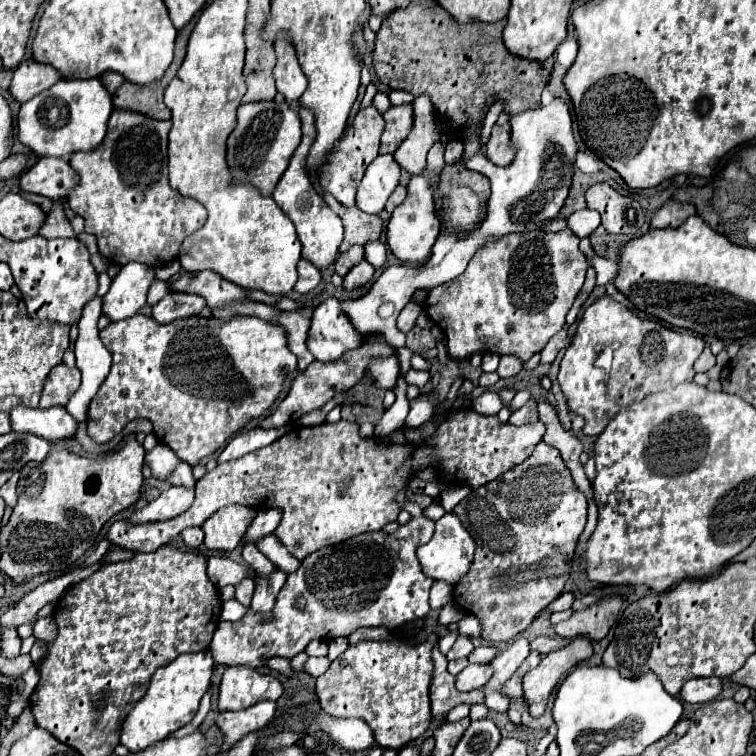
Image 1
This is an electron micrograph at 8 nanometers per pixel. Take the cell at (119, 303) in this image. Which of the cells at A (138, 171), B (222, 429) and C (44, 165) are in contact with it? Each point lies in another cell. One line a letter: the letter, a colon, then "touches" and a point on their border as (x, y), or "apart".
A: touches (141, 262)
B: touches (124, 319)
C: apart

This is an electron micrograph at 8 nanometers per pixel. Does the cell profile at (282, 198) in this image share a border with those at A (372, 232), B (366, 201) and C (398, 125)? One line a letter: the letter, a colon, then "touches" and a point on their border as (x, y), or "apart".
A: touches (338, 217)
B: apart
C: apart

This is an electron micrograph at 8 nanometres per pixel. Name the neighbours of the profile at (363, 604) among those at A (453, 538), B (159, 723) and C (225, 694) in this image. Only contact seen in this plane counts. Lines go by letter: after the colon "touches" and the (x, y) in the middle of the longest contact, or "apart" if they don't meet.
A: touches (418, 558)
B: touches (212, 656)
C: touches (242, 664)

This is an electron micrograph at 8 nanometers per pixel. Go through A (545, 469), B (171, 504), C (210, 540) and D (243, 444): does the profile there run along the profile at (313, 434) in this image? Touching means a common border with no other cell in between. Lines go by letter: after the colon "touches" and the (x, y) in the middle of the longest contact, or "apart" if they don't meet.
A: touches (510, 468)
B: touches (163, 520)
C: touches (227, 505)
D: touches (255, 450)

